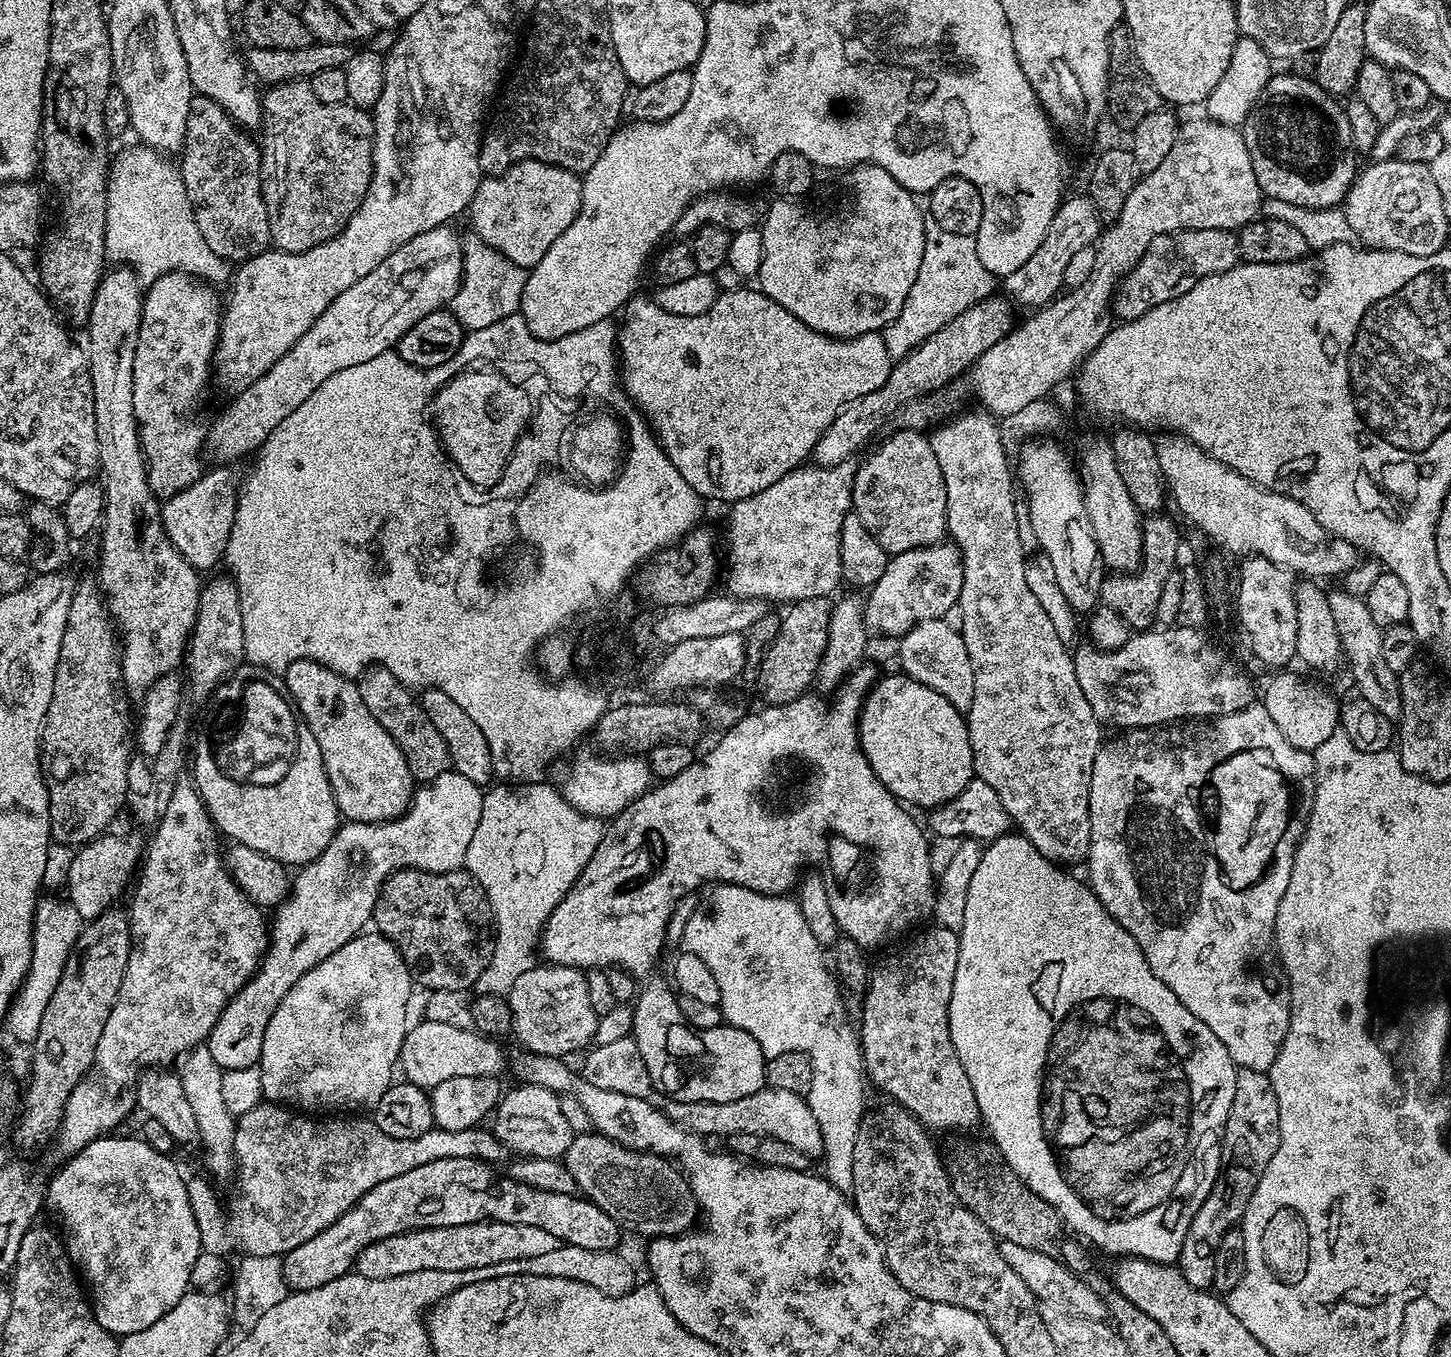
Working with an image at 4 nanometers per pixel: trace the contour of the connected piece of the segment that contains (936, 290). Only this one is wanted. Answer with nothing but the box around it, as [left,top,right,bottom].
[882,218,998,358]

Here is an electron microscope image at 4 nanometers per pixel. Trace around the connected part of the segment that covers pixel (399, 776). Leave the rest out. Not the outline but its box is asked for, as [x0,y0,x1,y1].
[282,660,414,824]

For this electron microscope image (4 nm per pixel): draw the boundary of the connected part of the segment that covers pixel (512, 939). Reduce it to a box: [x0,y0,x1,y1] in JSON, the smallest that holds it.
[464,784,605,995]

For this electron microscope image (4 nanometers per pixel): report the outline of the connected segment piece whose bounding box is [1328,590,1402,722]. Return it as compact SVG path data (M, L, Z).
M1343 590L1328 592L1330 614L1334 614L1334 626L1338 626L1338 638L1340 639L1340 651L1343 659L1348 660L1348 668L1352 671L1352 680L1355 691L1371 702L1381 711L1388 720L1399 721L1402 710L1402 694L1397 673L1386 666L1386 658L1382 658L1382 638L1384 633L1374 622L1370 610L1364 605L1363 599L1354 594L1346 594Z

